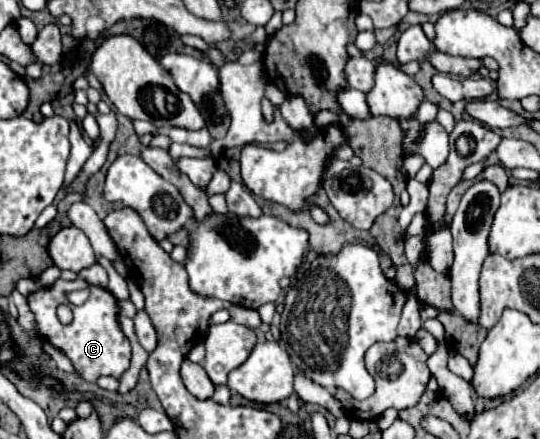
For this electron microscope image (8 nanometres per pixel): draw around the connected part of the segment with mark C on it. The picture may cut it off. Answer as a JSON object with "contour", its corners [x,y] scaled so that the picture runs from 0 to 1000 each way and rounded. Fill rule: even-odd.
{"contour":[[[109,636],[98,654],[91,658],[72,658],[65,667],[57,667],[50,677],[54,699],[65,718],[69,731],[69,754],[76,763],[76,772],[91,777],[94,786],[102,786],[106,795],[113,795],[139,831],[139,845],[157,863],[157,868],[180,868],[183,854],[206,854],[206,859],[220,859],[243,822],[243,786],[235,777],[235,768],[228,763],[220,731],[217,731],[217,681],[191,654],[165,654],[165,681],[150,695],[139,699],[128,690],[124,672],[139,658],[154,658],[157,640],[117,640]],[[124,690],[135,708],[135,731],[128,740],[109,736],[106,727],[106,695]]]}

